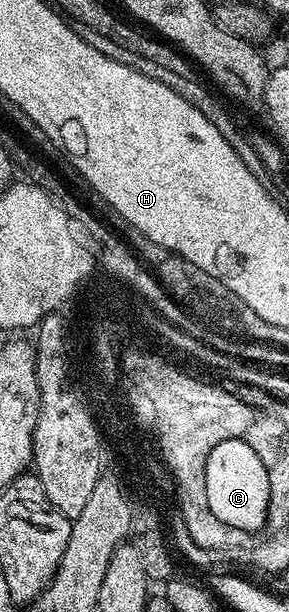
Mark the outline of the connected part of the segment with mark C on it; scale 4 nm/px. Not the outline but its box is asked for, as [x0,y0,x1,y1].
[206,438,270,531]

